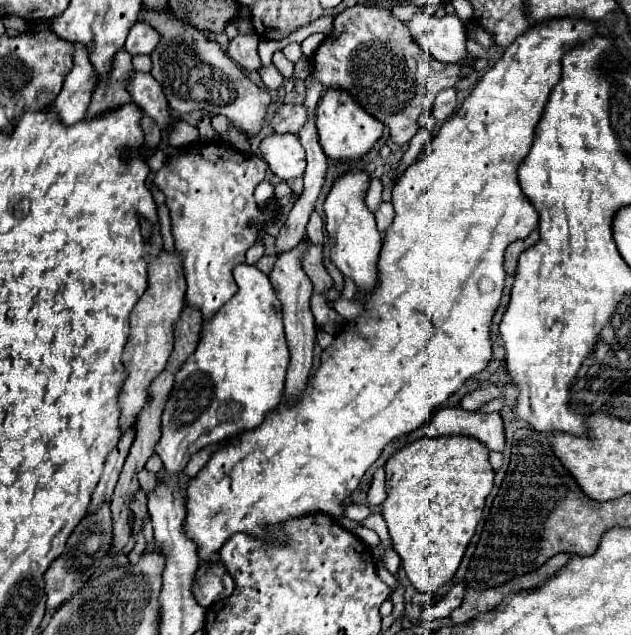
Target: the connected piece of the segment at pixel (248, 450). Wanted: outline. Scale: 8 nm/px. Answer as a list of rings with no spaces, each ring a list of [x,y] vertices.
[[[557,17],[557,19],[545,19],[539,25],[535,23],[533,27],[529,27],[521,37],[517,37],[517,41],[513,41],[513,45],[509,45],[503,53],[503,57],[499,57],[499,61],[481,77],[481,81],[475,85],[475,89],[469,93],[469,97],[463,101],[461,109],[457,109],[457,113],[445,121],[441,125],[441,129],[437,131],[437,135],[431,139],[431,143],[425,147],[423,155],[397,179],[395,187],[393,187],[393,207],[395,207],[395,219],[393,225],[389,227],[385,239],[383,239],[383,249],[381,249],[381,259],[379,259],[379,285],[375,289],[375,293],[369,299],[363,299],[367,313],[349,323],[341,335],[335,337],[335,341],[323,351],[321,355],[321,367],[317,369],[315,377],[307,383],[307,389],[301,397],[299,403],[295,405],[287,405],[281,403],[277,407],[277,411],[269,413],[267,419],[261,423],[261,427],[253,429],[253,431],[245,431],[239,437],[231,439],[231,443],[227,447],[223,447],[221,451],[213,453],[213,457],[207,461],[207,465],[197,473],[195,479],[189,481],[187,487],[187,517],[185,517],[185,529],[187,535],[197,541],[199,545],[199,557],[201,557],[201,565],[199,571],[195,575],[195,583],[193,583],[193,595],[197,599],[199,605],[209,607],[211,603],[229,597],[229,593],[233,591],[233,579],[225,577],[225,567],[219,559],[219,549],[221,545],[237,531],[247,531],[253,535],[263,535],[265,527],[273,527],[273,539],[279,539],[279,523],[283,523],[285,519],[291,517],[303,517],[307,513],[327,513],[333,517],[339,517],[343,513],[343,501],[355,491],[355,487],[359,485],[363,473],[379,459],[383,447],[387,443],[391,443],[393,439],[411,433],[413,429],[421,427],[429,413],[441,405],[451,393],[455,393],[463,381],[467,381],[471,375],[483,371],[491,359],[491,339],[489,339],[489,325],[491,325],[491,317],[501,301],[501,293],[503,293],[503,279],[505,279],[505,271],[503,271],[503,253],[507,249],[509,243],[523,239],[531,233],[533,227],[537,227],[539,223],[539,215],[537,209],[533,207],[533,203],[529,199],[525,199],[525,193],[521,191],[519,185],[519,177],[517,177],[517,169],[521,165],[521,161],[525,161],[531,145],[533,145],[533,137],[535,137],[535,129],[539,125],[539,119],[543,117],[543,109],[549,101],[549,93],[551,89],[557,85],[557,81],[561,79],[561,59],[565,53],[569,53],[575,45],[585,43],[593,37],[603,35],[599,31],[599,25],[595,21],[589,19],[577,19],[577,17]]]

